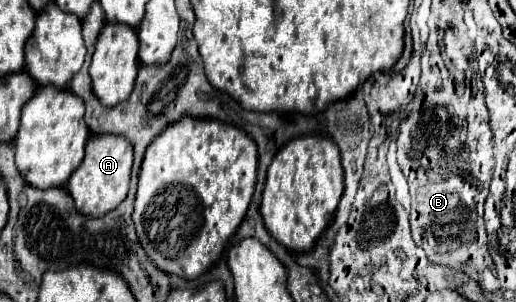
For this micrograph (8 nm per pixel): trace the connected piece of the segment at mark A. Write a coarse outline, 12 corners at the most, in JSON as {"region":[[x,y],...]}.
{"region":[[93,135],[67,191],[101,217],[127,197],[133,145]]}

